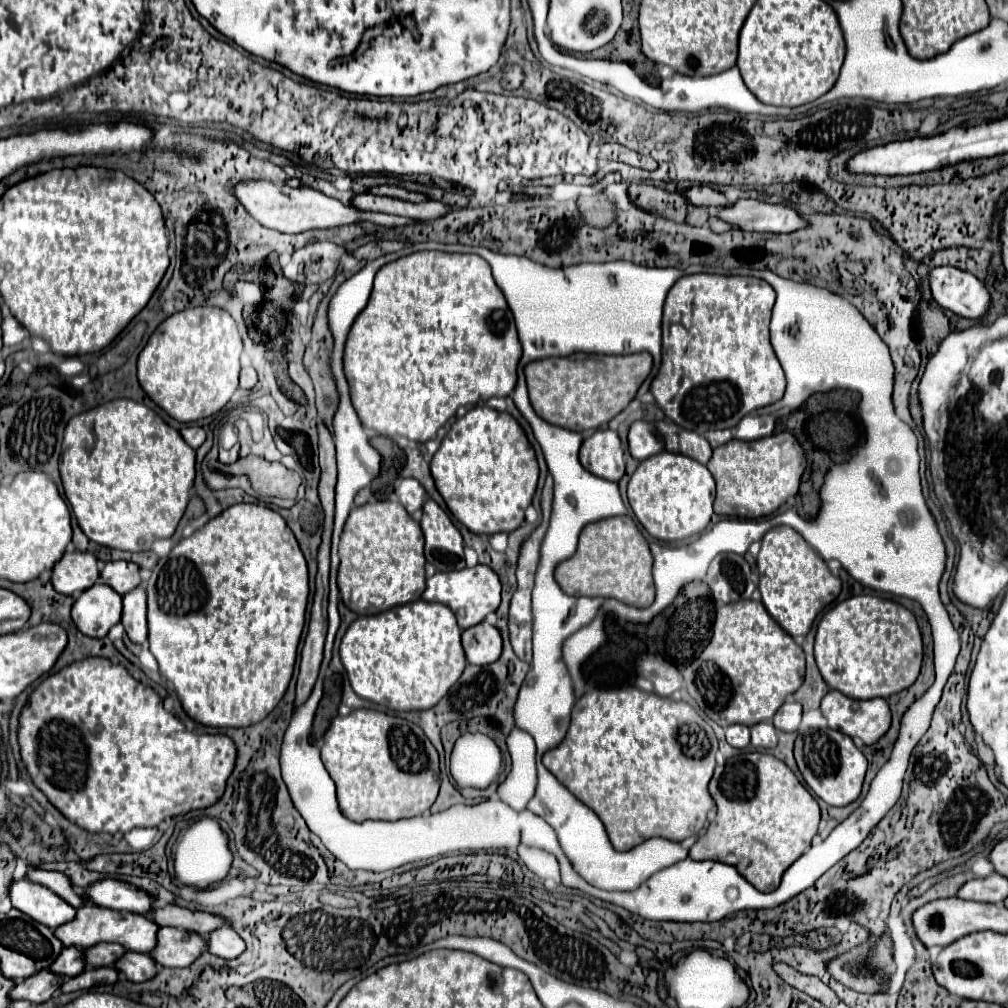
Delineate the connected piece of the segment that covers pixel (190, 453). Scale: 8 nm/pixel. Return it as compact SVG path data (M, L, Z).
M121 398L71 418L59 470L65 496L89 540L145 552L155 540L171 538L185 514L195 482L195 450L151 408Z

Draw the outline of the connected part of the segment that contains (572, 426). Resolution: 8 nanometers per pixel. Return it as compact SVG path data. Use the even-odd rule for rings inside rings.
M639 352L631 356L591 356L583 360L575 360L575 358L535 360L525 366L525 376L529 386L531 406L543 420L561 428L569 428L573 432L585 432L585 430L597 430L605 426L611 418L623 412L629 406L629 402L635 398L639 386L649 376L651 368L653 368L651 354Z

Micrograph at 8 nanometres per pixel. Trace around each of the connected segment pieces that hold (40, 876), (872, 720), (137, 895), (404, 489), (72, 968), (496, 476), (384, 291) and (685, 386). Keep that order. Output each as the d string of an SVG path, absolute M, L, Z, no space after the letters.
M31 866L31 868L27 868L27 876L29 876L31 882L37 882L37 884L53 890L55 894L59 894L63 900L67 900L75 908L81 906L81 904L85 904L85 898L73 892L71 882L61 872L47 872L47 870L39 870L39 868Z
M831 690L821 702L821 712L827 718L829 728L851 738L857 736L867 746L875 744L891 726L889 704L883 698L855 700Z
M105 878L89 884L85 890L85 898L101 908L109 908L117 912L139 912L139 914L147 914L153 902L153 898L143 890L113 878Z
M401 478L395 484L395 494L399 496L401 504L405 506L405 510L409 514L421 510L423 504L425 504L425 500L427 500L425 488L419 482L415 482L415 478Z
M63 948L63 954L59 954L59 958L51 964L51 972L55 974L63 974L65 978L71 978L75 974L81 974L83 970L83 952L77 948Z
M475 406L463 418L459 418L443 438L441 448L431 460L431 474L451 514L473 534L491 536L497 532L513 532L521 526L521 522L525 520L525 510L531 504L537 488L539 466L533 446L529 444L519 422L509 412L497 412L487 406Z
M431 250L403 256L391 264L383 266L383 270L379 270L379 274L375 276L375 286L373 286L371 298L369 298L369 304L365 306L365 310L357 316L357 320L351 326L351 332L349 332L349 338L345 344L345 360L343 362L345 362L347 380L351 386L351 400L353 400L353 406L357 410L363 426L377 430L381 436L401 434L415 442L427 442L427 440L435 438L437 430L457 412L459 406L485 402L493 396L509 396L517 384L519 358L521 358L521 342L517 338L513 314L507 306L503 292L499 290L499 286L495 284L493 276L491 276L491 266L487 266L487 262L475 254L447 254L447 252Z
M691 274L683 276L669 290L663 312L663 362L651 382L651 392L677 426L705 434L709 430L733 428L749 412L769 406L783 398L785 372L773 352L769 325L775 290L753 276L717 276Z

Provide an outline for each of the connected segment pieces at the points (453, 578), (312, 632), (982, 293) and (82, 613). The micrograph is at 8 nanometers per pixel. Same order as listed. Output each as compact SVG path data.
M477 564L475 568L463 568L459 572L437 572L435 576L427 578L427 588L423 592L423 600L427 602L441 602L449 606L461 626L461 630L467 630L471 626L477 626L485 620L489 612L495 612L501 604L501 582L497 574L483 564Z
M313 606L311 610L311 622L309 632L305 638L305 646L301 652L301 670L297 678L297 694L295 694L295 706L301 706L307 702L317 674L323 660L323 644L327 634L327 606Z
M937 266L931 270L929 280L933 298L939 306L969 320L987 316L991 294L977 276L953 266Z
M107 584L87 588L75 602L71 616L77 628L91 638L105 638L121 620L123 598Z

